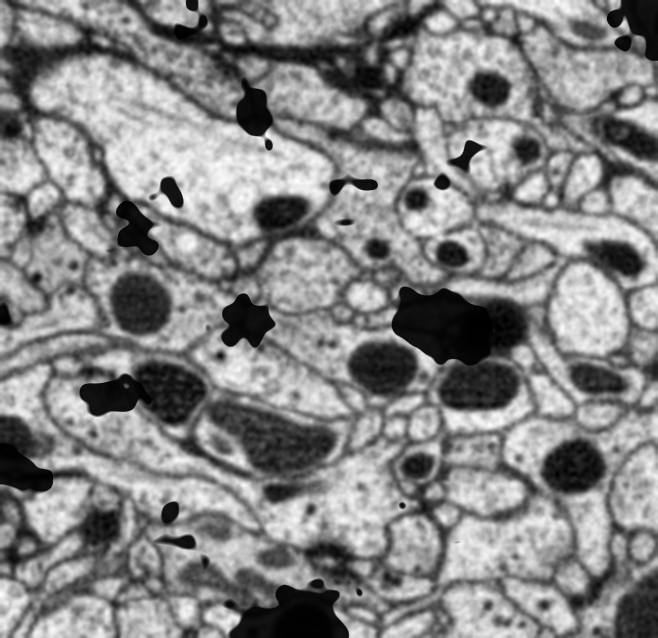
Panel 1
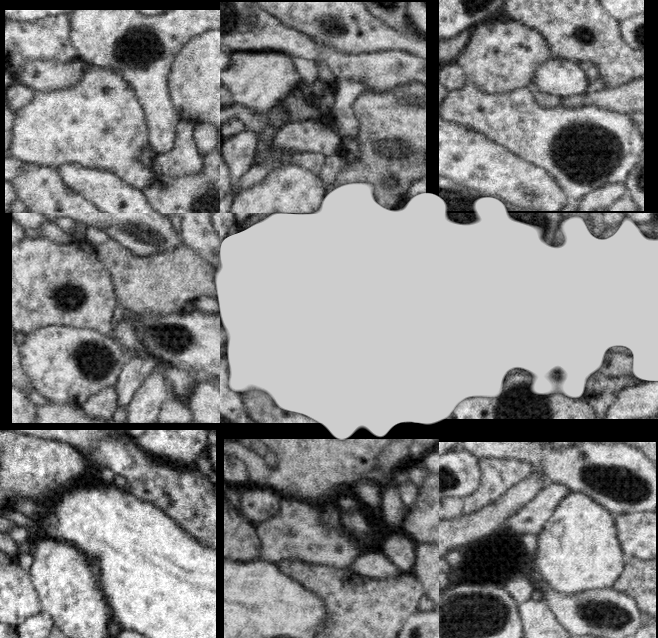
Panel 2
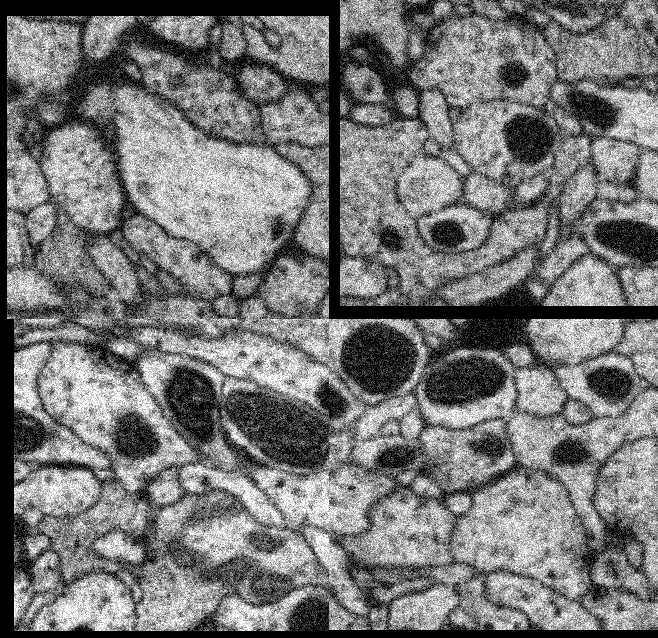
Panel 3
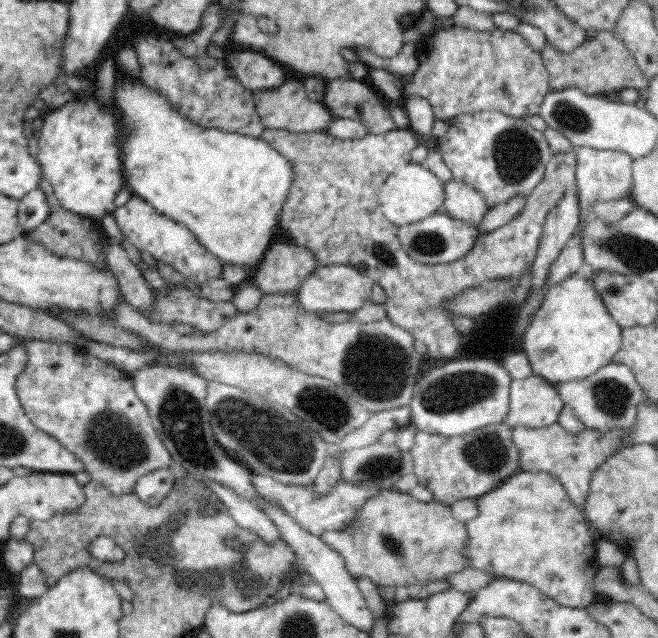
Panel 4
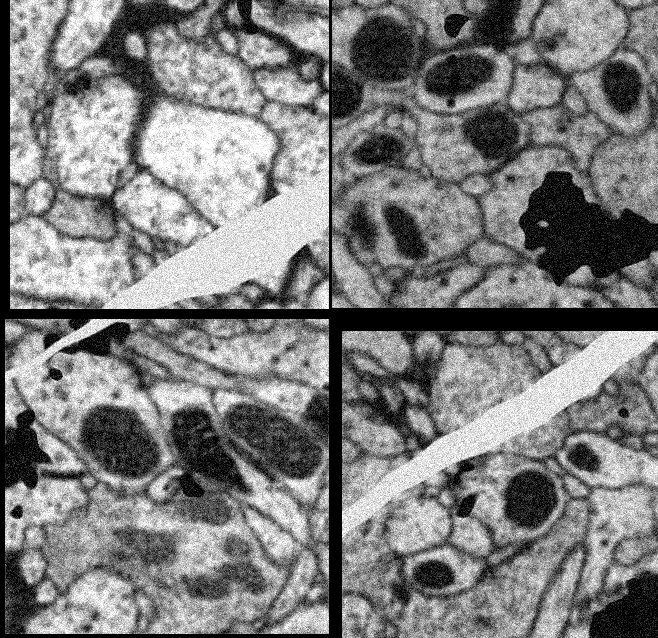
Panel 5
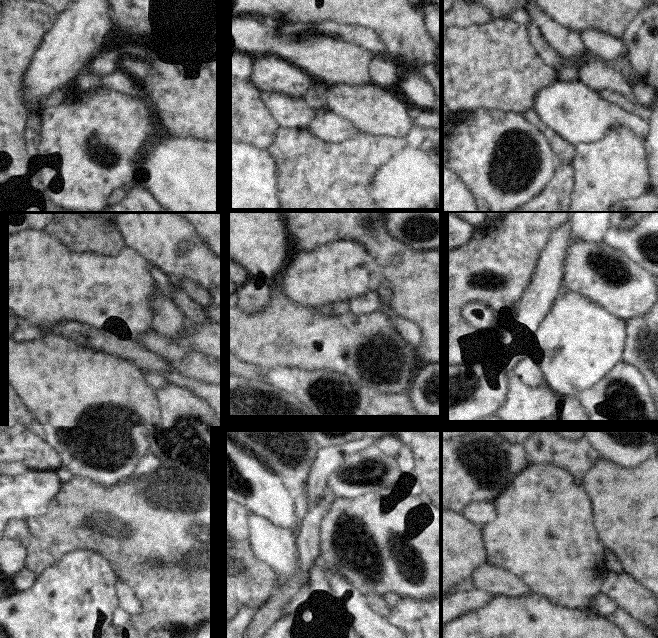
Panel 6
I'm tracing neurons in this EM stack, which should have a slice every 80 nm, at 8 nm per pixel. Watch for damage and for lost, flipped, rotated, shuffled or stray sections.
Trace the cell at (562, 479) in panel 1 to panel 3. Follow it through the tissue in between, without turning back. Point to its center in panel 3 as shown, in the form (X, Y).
(574, 454)

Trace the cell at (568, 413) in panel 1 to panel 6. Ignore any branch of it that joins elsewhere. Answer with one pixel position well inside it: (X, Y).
(525, 406)

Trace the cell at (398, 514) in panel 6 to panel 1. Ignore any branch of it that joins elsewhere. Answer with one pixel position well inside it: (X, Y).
(417, 541)

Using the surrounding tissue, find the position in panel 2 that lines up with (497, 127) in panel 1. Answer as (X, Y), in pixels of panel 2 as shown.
(70, 337)

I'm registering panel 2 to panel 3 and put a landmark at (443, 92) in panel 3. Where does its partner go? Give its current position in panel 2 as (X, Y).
(437, 543)

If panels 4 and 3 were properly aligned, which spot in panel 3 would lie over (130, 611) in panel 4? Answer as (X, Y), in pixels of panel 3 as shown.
(144, 603)

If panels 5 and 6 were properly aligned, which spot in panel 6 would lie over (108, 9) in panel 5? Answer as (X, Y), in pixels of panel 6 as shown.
(98, 24)

